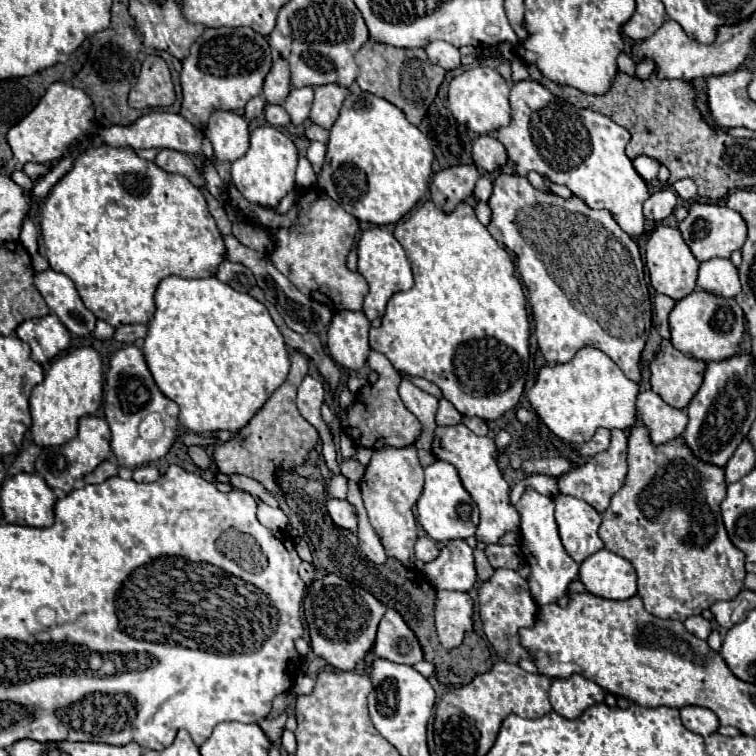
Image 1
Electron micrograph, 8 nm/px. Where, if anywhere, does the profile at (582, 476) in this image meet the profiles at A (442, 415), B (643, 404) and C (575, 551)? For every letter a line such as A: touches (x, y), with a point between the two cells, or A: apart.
A: apart
B: apart
C: touches (582, 499)

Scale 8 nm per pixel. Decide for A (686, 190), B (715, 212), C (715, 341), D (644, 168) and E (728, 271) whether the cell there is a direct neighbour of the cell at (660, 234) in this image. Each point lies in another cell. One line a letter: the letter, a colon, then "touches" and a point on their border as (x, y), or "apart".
A: apart
B: touches (688, 245)
C: touches (686, 295)
D: apart
E: touches (697, 275)

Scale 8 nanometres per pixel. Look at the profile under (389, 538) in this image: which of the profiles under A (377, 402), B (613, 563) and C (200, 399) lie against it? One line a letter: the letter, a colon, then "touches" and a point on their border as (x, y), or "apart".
A: touches (393, 447)
B: apart
C: apart

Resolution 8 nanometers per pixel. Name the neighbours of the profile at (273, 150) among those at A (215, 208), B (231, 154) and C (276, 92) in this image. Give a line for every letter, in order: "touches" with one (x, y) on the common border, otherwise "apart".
A: apart
B: touches (246, 150)
C: apart

